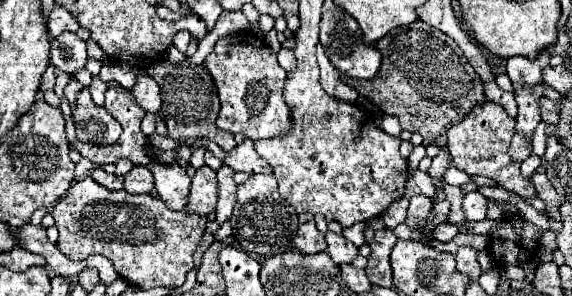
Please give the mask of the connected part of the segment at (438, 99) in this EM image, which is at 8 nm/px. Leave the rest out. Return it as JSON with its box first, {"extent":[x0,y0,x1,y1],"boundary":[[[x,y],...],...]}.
{"extent":[341,19,485,147],"boundary":[[[417,19],[411,25],[389,31],[375,47],[381,51],[383,63],[373,79],[363,81],[347,75],[341,75],[341,79],[355,87],[359,95],[377,103],[383,113],[397,117],[403,129],[421,133],[423,145],[445,147],[449,127],[461,123],[473,107],[485,103],[479,75],[473,71],[457,43],[453,43],[449,35],[443,35],[443,31]]]}

